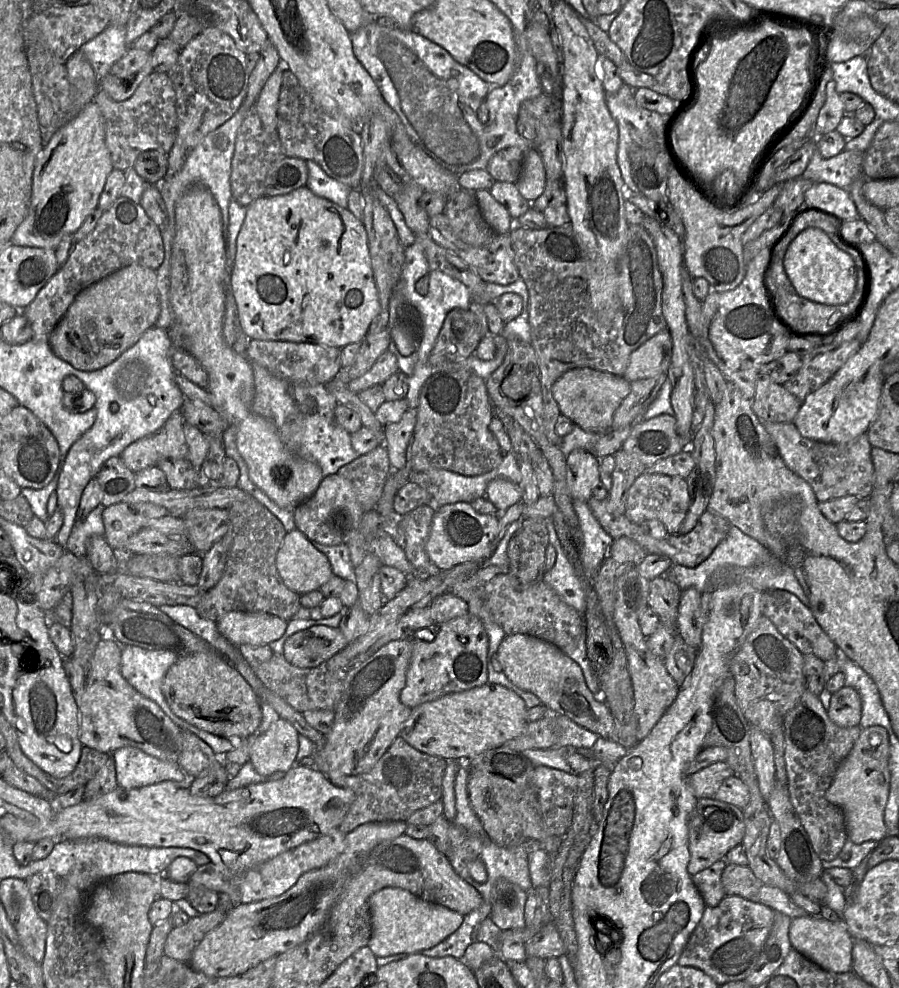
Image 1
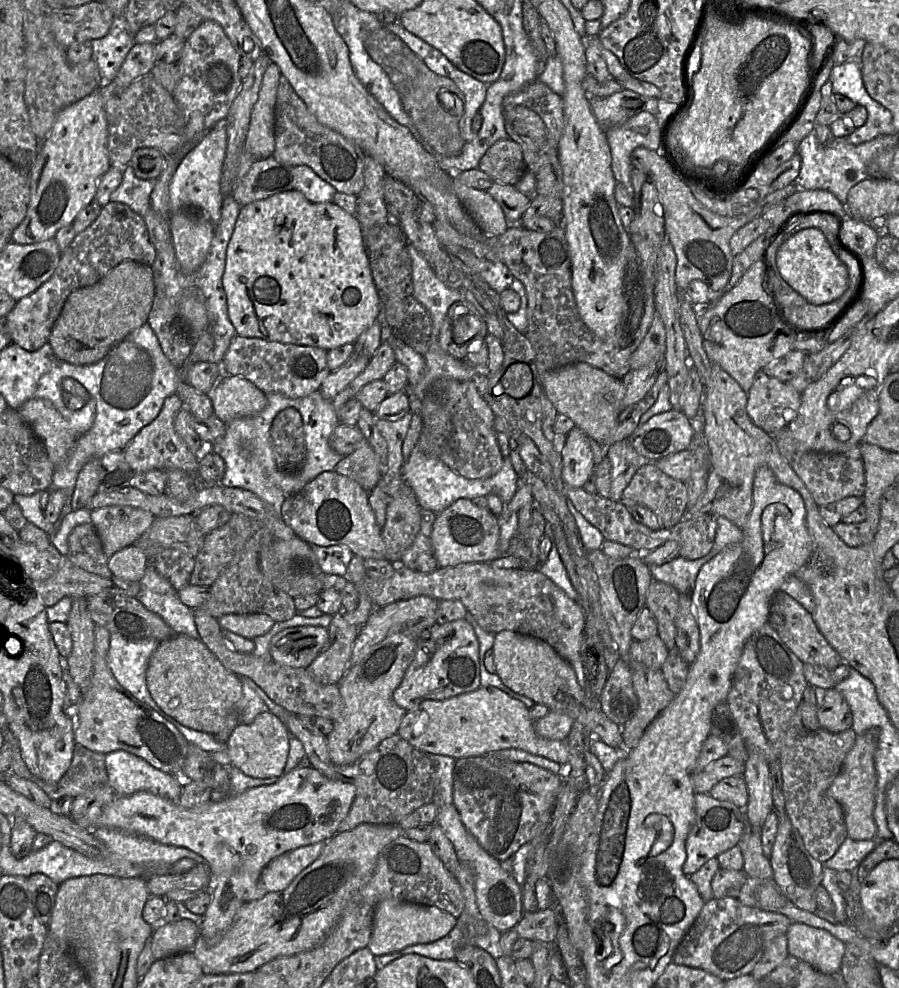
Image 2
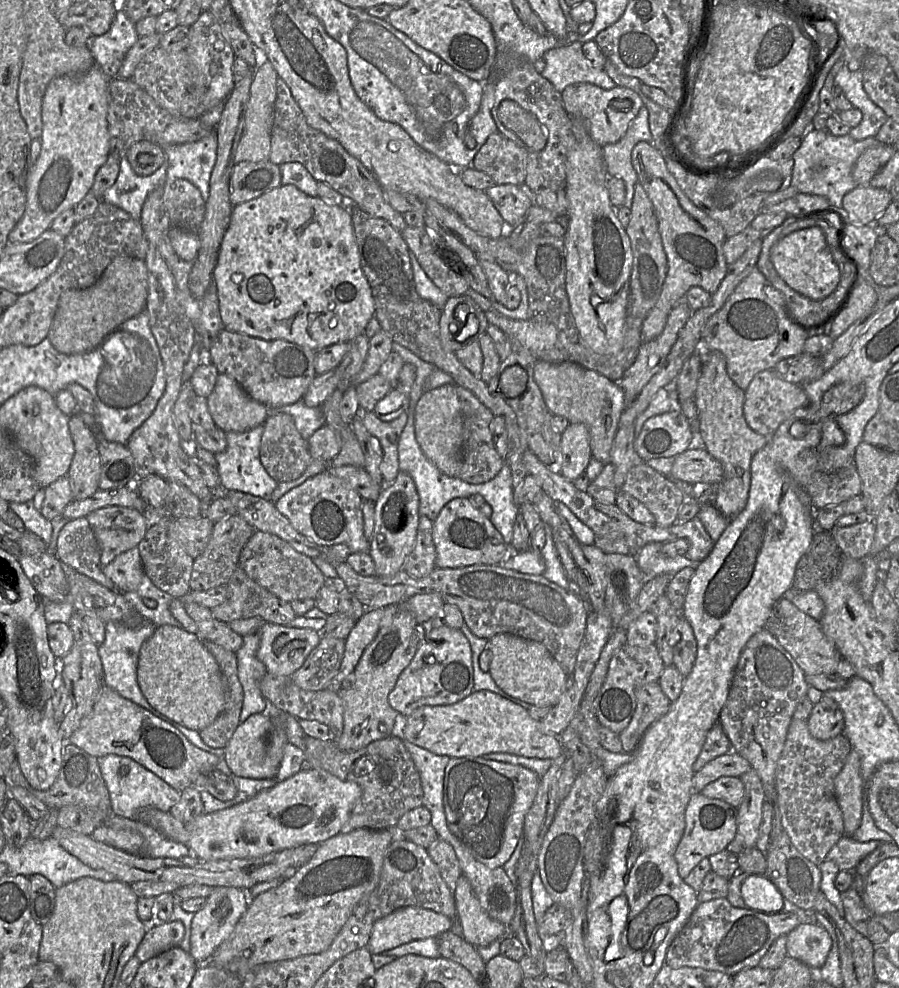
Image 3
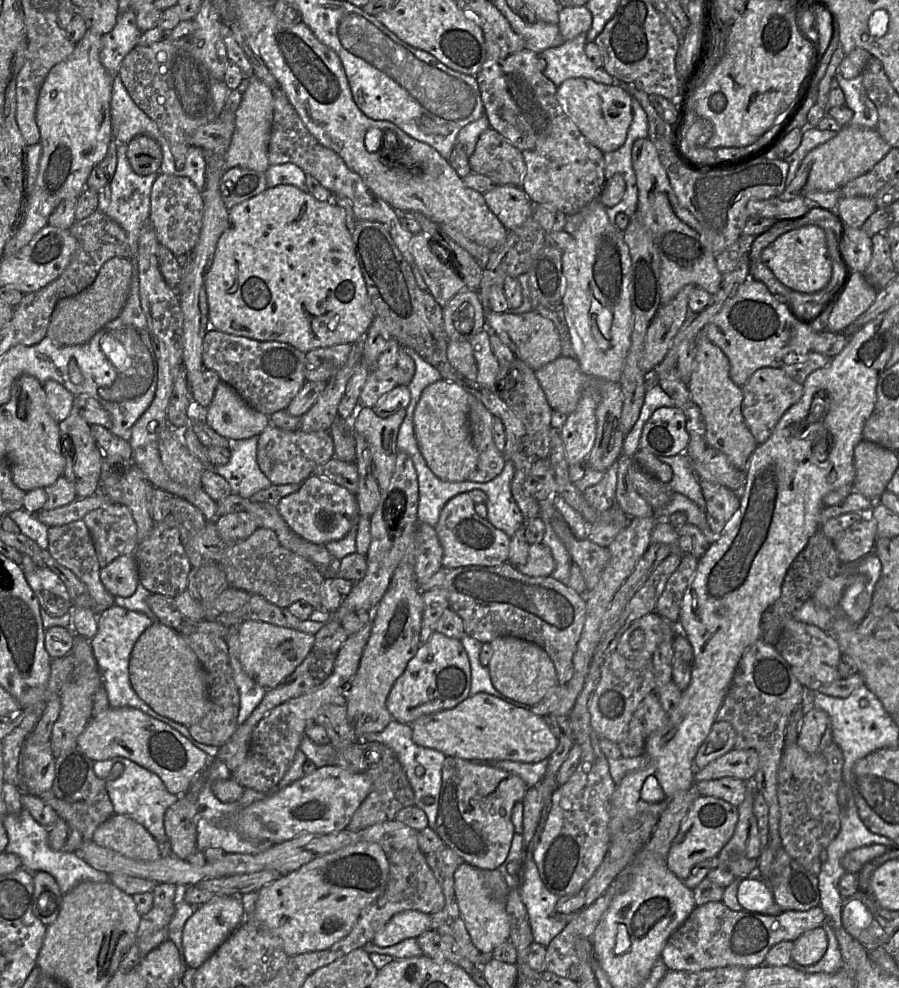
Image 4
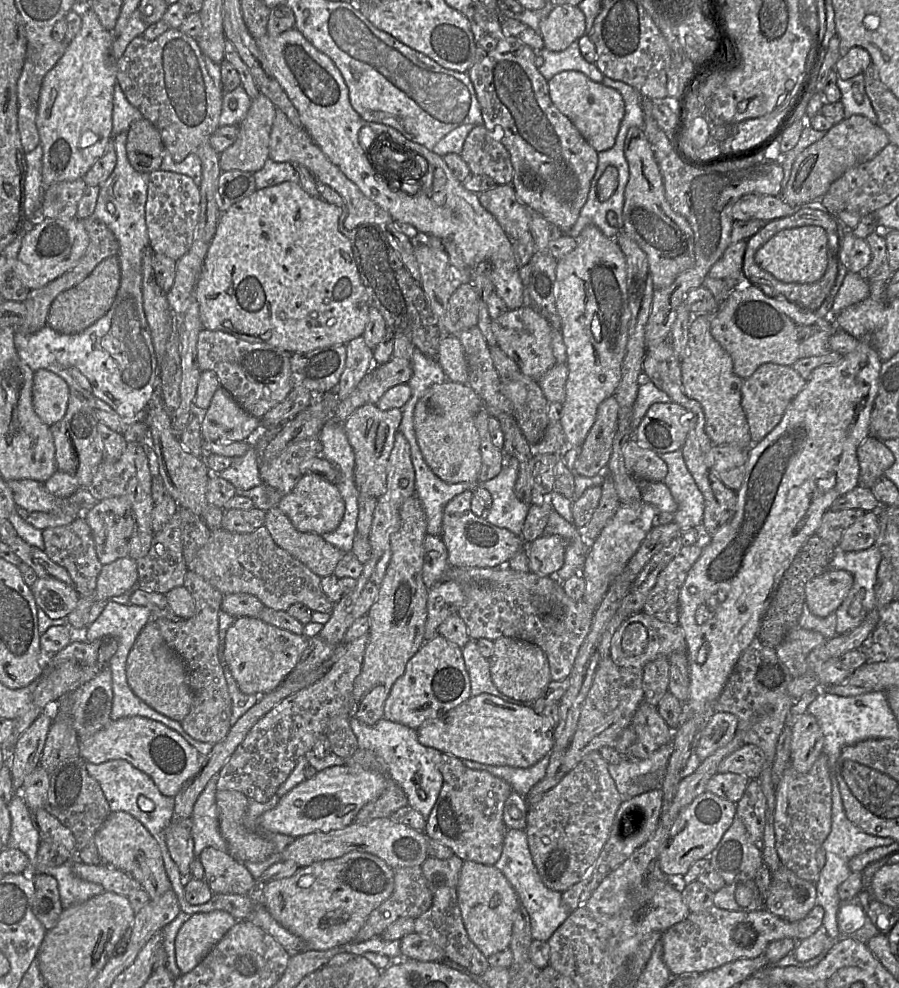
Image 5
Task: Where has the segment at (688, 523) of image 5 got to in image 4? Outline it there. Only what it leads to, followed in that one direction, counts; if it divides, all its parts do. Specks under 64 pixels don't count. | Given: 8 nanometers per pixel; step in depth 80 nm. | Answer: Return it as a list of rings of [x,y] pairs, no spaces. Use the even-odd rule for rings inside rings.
[[[681,453],[673,456],[659,455],[658,459],[669,465],[672,470],[672,478],[668,482],[670,488],[675,493],[682,494],[695,502],[700,509],[705,510],[705,499],[699,479],[689,458]]]

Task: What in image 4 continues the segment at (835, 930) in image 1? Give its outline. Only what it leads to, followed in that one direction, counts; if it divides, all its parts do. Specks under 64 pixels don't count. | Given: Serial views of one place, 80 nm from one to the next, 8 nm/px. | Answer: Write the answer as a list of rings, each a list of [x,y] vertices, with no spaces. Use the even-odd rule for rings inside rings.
[[[823,927],[807,931],[794,941],[792,960],[800,965],[814,965],[825,954],[828,938]]]

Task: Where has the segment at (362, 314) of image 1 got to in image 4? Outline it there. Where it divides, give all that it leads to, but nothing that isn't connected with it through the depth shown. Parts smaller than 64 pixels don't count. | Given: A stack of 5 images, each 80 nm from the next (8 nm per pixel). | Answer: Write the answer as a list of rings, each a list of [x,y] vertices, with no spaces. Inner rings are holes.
[[[290,184],[268,187],[263,192],[229,209],[229,225],[218,239],[204,284],[211,328],[258,341],[287,343],[303,353],[338,344],[353,344],[365,336],[374,319],[374,308],[355,254],[351,232],[346,224],[346,211],[333,202],[319,201],[309,192],[304,192]]]

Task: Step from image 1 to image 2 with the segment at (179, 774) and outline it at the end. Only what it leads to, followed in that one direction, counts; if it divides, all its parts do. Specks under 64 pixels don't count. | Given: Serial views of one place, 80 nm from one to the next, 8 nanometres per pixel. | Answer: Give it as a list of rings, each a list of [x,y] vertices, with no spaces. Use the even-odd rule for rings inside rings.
[[[116,750],[105,754],[105,766],[108,784],[112,787],[115,797],[128,796],[139,791],[147,791],[169,801],[177,802],[182,786],[175,775],[165,773],[146,760],[124,750]]]

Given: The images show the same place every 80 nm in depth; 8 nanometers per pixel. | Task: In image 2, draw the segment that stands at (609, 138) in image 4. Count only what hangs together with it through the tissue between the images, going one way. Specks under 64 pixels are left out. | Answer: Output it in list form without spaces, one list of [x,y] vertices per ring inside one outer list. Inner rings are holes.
[[[623,89],[607,97],[590,97],[589,102],[596,120],[604,130],[607,130],[624,123],[641,111],[656,116],[659,99]]]

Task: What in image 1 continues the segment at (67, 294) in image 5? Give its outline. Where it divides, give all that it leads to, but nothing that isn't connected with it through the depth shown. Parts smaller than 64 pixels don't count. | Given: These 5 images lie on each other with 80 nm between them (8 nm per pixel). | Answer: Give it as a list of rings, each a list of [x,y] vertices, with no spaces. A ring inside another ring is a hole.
[[[130,264],[83,289],[49,335],[53,354],[81,371],[95,371],[115,361],[132,347],[149,328],[155,326],[160,313],[159,292],[155,270]]]

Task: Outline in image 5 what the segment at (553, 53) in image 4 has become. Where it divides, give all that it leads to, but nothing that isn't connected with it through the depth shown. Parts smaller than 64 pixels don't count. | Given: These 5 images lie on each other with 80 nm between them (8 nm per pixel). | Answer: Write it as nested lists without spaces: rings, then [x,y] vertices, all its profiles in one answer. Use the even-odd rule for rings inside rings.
[[[578,41],[563,51],[551,51],[543,47],[536,54],[544,59],[544,64],[538,70],[547,81],[559,72],[570,70],[581,72],[597,83],[601,83],[605,77],[595,63],[589,63],[582,56]]]

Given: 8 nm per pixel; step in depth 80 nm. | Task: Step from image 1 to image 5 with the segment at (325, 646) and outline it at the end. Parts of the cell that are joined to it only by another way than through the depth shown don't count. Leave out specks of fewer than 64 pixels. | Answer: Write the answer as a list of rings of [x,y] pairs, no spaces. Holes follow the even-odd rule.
[[[236,617],[223,639],[222,660],[240,691],[264,695],[274,690],[295,668],[309,645],[308,637],[265,623],[257,617]]]

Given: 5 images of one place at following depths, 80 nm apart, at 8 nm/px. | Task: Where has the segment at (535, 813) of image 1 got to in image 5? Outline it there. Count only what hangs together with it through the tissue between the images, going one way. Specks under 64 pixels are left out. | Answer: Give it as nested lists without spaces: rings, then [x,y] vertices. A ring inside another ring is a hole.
[[[442,753],[438,769],[443,784],[437,801],[426,819],[424,834],[448,848],[463,861],[494,866],[502,854],[506,830],[503,809],[513,792],[509,783],[484,770],[466,767],[451,754]]]

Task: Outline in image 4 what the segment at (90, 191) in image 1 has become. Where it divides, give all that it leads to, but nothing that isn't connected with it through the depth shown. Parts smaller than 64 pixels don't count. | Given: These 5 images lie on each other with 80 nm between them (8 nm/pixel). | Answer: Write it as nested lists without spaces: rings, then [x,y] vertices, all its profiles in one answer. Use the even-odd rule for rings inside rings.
[[[90,28],[75,45],[73,53],[56,64],[48,73],[39,93],[36,121],[40,130],[42,154],[35,184],[26,195],[23,220],[14,235],[6,242],[3,256],[10,256],[25,246],[33,236],[48,224],[56,206],[64,199],[78,197],[86,188],[86,180],[93,169],[107,154],[113,140],[111,100],[113,76],[100,60],[102,35]]]

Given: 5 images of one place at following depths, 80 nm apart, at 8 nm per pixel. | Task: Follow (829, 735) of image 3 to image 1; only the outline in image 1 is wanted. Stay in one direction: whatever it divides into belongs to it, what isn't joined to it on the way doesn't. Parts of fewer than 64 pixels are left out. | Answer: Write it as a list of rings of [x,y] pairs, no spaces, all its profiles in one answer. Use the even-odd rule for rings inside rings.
[[[848,686],[832,693],[829,697],[827,714],[839,727],[848,728],[859,725],[862,714],[859,693]]]

